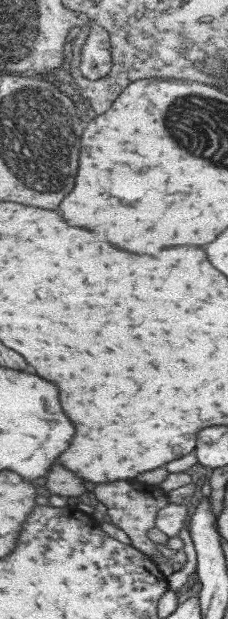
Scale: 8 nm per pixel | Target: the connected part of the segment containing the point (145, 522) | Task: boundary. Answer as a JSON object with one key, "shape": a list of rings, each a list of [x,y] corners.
{"shape":[[[116,481],[116,483],[104,483],[96,487],[96,497],[106,507],[110,520],[122,529],[131,539],[131,544],[137,547],[146,555],[166,555],[167,553],[160,545],[148,536],[148,531],[156,527],[156,519],[161,509],[168,505],[168,492],[157,484],[146,485],[136,481],[136,491],[134,491],[134,481]]]}

